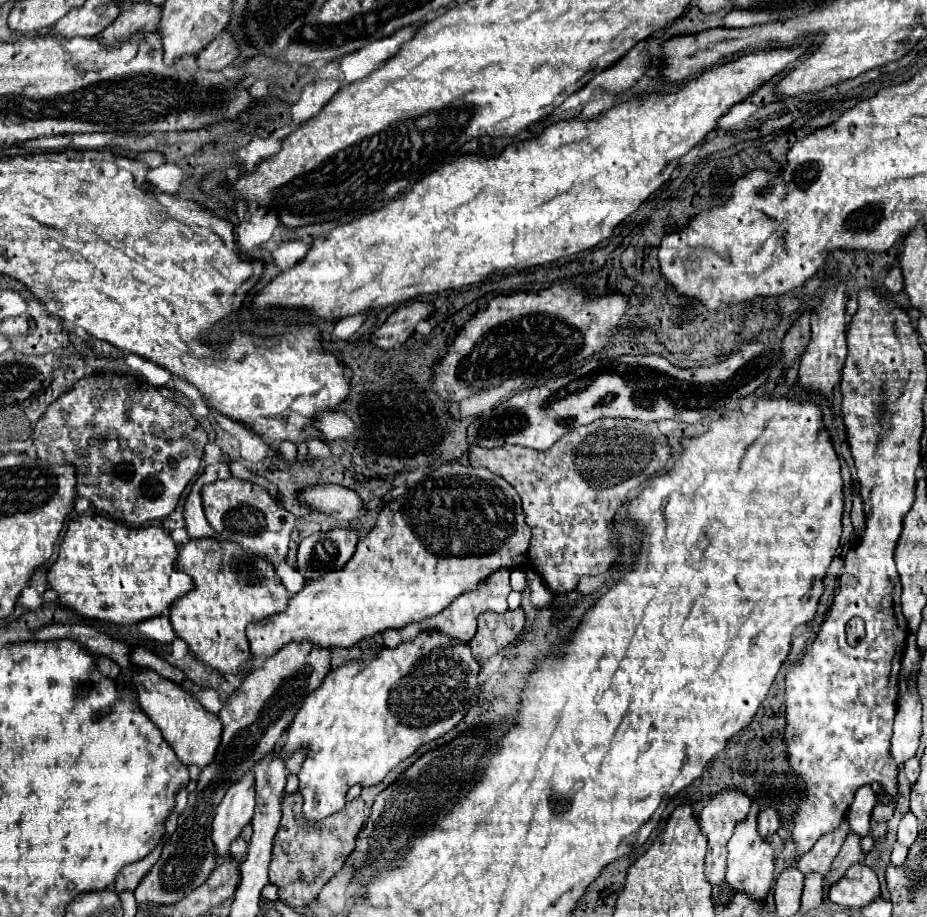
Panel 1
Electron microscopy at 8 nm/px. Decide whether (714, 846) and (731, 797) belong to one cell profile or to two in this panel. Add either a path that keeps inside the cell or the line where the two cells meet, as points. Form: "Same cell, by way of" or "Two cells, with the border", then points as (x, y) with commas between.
Same cell, by way of (717, 823)

